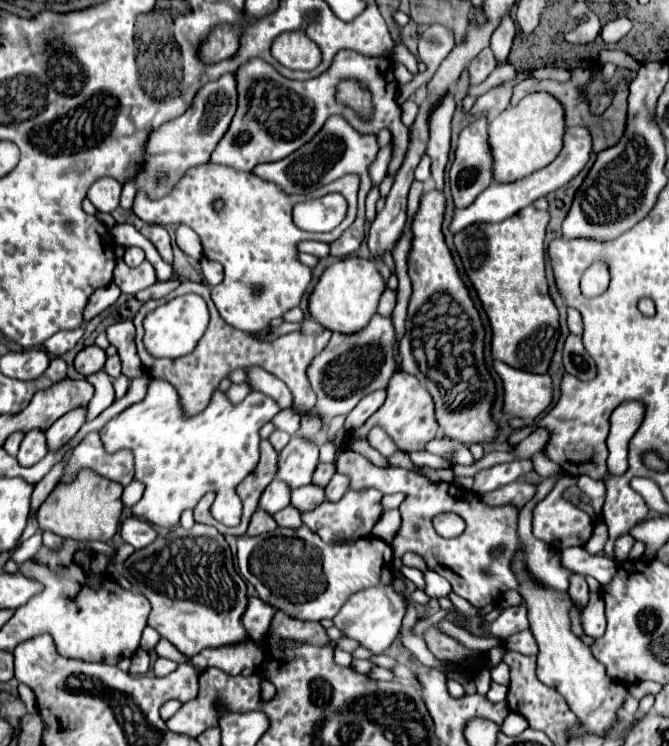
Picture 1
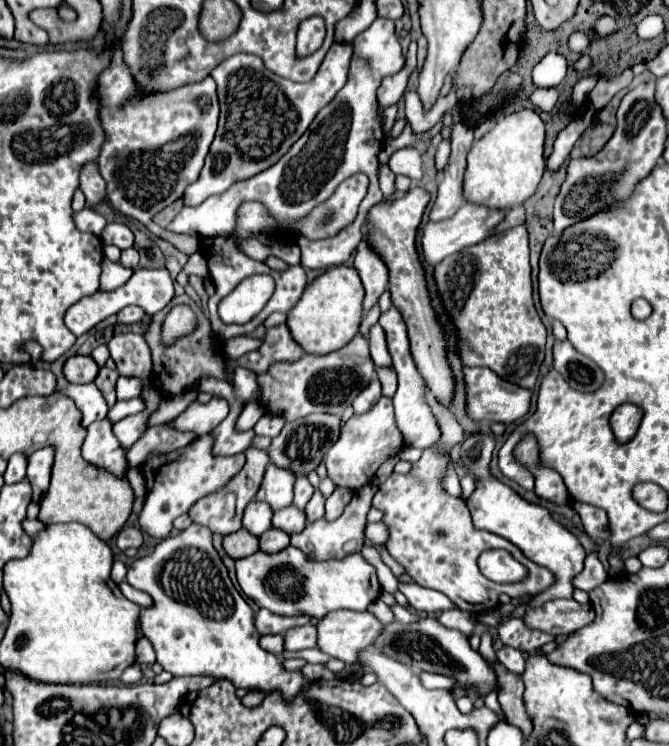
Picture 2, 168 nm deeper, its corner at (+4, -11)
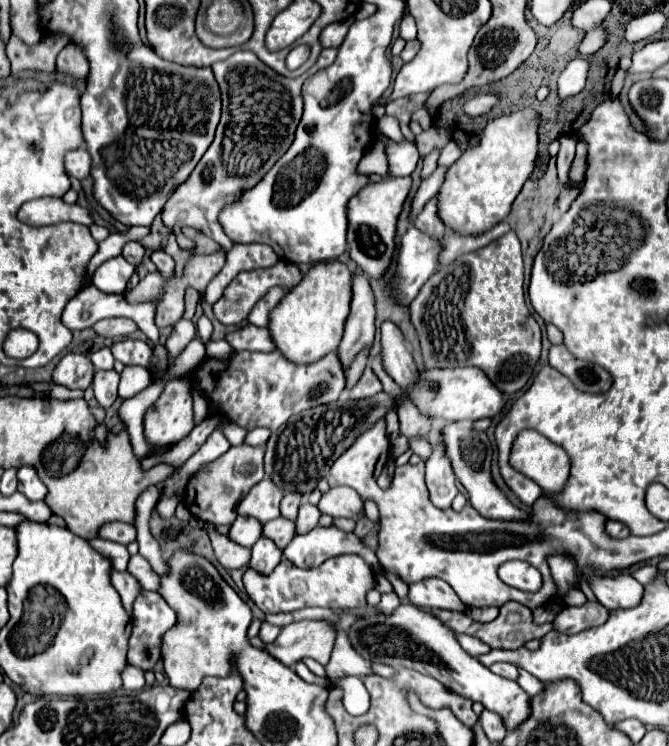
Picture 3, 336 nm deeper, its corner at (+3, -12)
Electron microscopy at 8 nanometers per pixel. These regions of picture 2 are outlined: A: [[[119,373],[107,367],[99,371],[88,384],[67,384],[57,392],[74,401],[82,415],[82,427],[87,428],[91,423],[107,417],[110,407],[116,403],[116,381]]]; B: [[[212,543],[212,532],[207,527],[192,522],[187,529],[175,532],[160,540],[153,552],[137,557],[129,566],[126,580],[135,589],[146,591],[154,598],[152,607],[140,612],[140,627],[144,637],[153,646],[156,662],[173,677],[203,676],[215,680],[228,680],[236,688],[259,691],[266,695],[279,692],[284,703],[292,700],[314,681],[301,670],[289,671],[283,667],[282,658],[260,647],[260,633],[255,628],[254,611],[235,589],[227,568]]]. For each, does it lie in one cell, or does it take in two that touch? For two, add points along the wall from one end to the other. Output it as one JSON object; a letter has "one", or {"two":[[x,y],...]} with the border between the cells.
{"A":{"two":[[92,383],[96,386],[109,407]]},"B":"one"}

